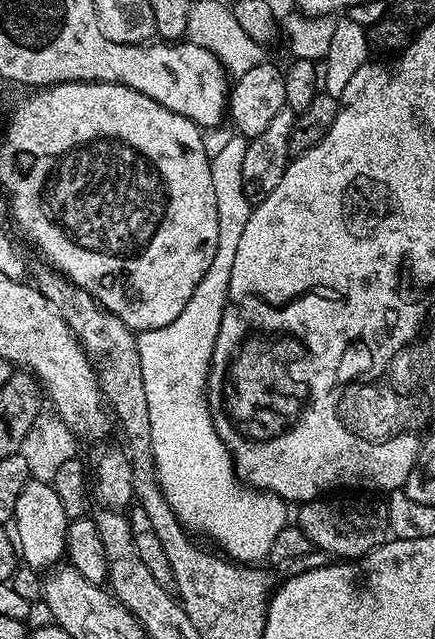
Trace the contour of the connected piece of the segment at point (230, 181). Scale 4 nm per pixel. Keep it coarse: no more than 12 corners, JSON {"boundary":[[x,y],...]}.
{"boundary":[[202,133],[219,244],[183,312],[140,331],[157,483],[238,563],[290,521],[237,477],[209,365],[251,209],[249,142]]}

